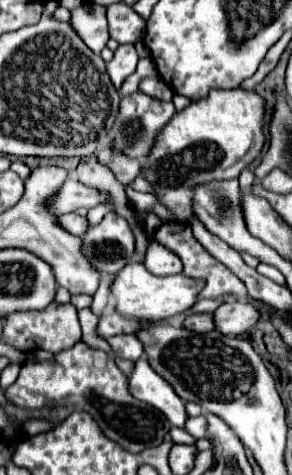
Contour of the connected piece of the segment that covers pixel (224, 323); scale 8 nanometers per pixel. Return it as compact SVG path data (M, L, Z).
M226 302L214 312L216 328L224 334L246 334L260 322L260 310L250 302Z

